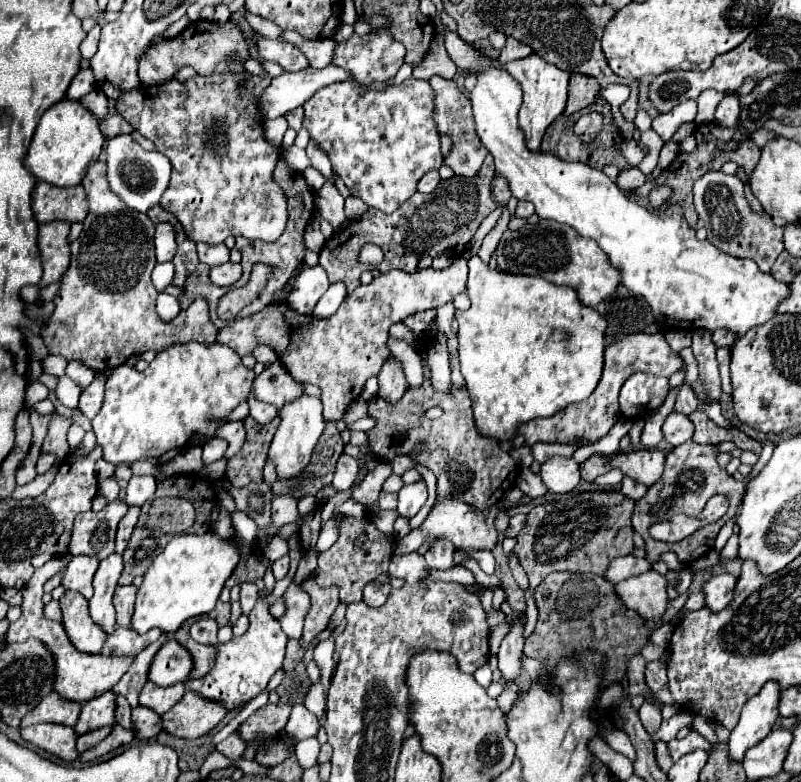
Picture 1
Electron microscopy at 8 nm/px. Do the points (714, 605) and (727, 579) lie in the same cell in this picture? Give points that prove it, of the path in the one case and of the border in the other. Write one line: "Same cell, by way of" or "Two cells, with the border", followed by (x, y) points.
Same cell, by way of (712, 601)

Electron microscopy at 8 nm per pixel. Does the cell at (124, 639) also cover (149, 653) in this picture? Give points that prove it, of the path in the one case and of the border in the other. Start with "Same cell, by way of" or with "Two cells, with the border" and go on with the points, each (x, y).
Two cells, with the border (135, 656), (137, 656), (139, 653), (142, 653), (143, 649), (146, 649), (150, 644), (154, 644), (156, 640), (159, 640), (160, 636), (163, 633)

